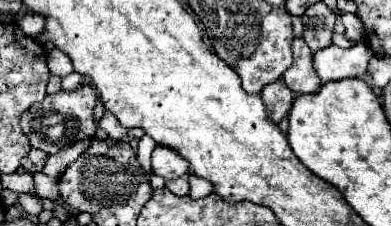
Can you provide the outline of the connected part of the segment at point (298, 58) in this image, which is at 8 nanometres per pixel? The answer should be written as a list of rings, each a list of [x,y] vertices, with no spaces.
[[[293,38],[293,64],[283,74],[283,82],[295,92],[295,94],[311,94],[317,92],[321,86],[319,76],[313,70],[313,52],[307,48],[303,38]]]

